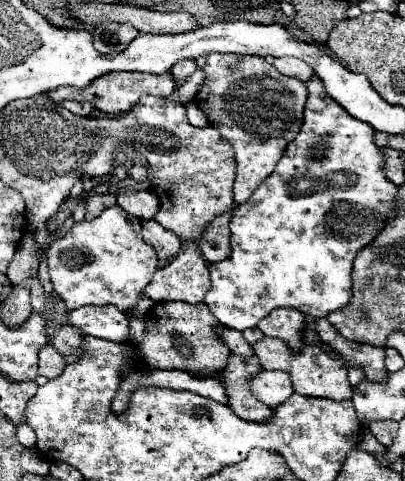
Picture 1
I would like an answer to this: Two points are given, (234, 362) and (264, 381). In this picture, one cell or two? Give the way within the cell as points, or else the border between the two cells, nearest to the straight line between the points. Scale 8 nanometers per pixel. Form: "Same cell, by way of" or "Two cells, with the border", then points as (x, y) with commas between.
Two cells, with the border (262, 369), (251, 380), (251, 392), (258, 401), (273, 408)

